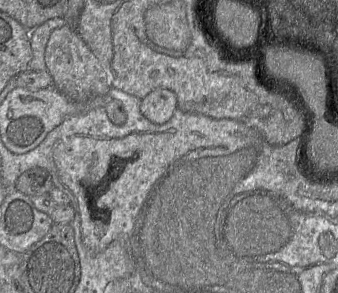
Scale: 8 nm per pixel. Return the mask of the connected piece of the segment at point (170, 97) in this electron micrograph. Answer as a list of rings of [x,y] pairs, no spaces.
[[[156,89],[142,99],[140,111],[154,124],[165,124],[178,109],[176,94],[168,89]]]

